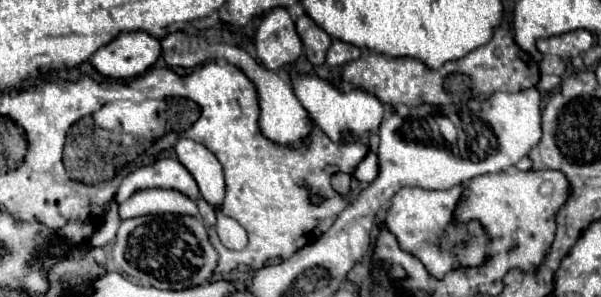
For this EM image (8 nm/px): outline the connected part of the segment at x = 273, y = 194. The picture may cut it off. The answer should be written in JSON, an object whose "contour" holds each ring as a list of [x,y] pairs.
{"contour":[[[208,61],[204,65],[200,65],[198,69],[194,69],[190,75],[182,77],[170,67],[152,68],[143,75],[139,75],[133,81],[127,83],[127,98],[130,98],[131,91],[135,93],[139,89],[141,100],[153,98],[155,95],[190,95],[190,99],[198,105],[200,109],[200,117],[198,121],[192,125],[192,129],[186,129],[184,135],[202,143],[204,147],[208,147],[208,151],[212,151],[216,155],[216,159],[220,161],[220,165],[224,167],[224,175],[226,175],[226,197],[222,203],[222,213],[236,219],[248,233],[248,247],[244,251],[234,251],[234,253],[222,253],[218,263],[220,269],[216,269],[216,273],[228,273],[232,269],[236,269],[236,265],[244,263],[250,269],[260,269],[270,261],[284,261],[288,259],[292,253],[296,253],[300,247],[314,243],[316,237],[320,237],[324,231],[328,231],[334,223],[334,219],[338,217],[338,213],[346,207],[346,199],[342,195],[338,195],[332,187],[330,187],[330,177],[338,171],[342,173],[352,173],[356,169],[356,165],[362,161],[366,147],[358,141],[352,143],[334,143],[330,141],[318,127],[314,127],[308,143],[300,149],[286,149],[280,147],[272,141],[268,141],[260,129],[258,129],[258,99],[256,99],[256,87],[254,83],[234,65],[226,63],[226,61]]]}

